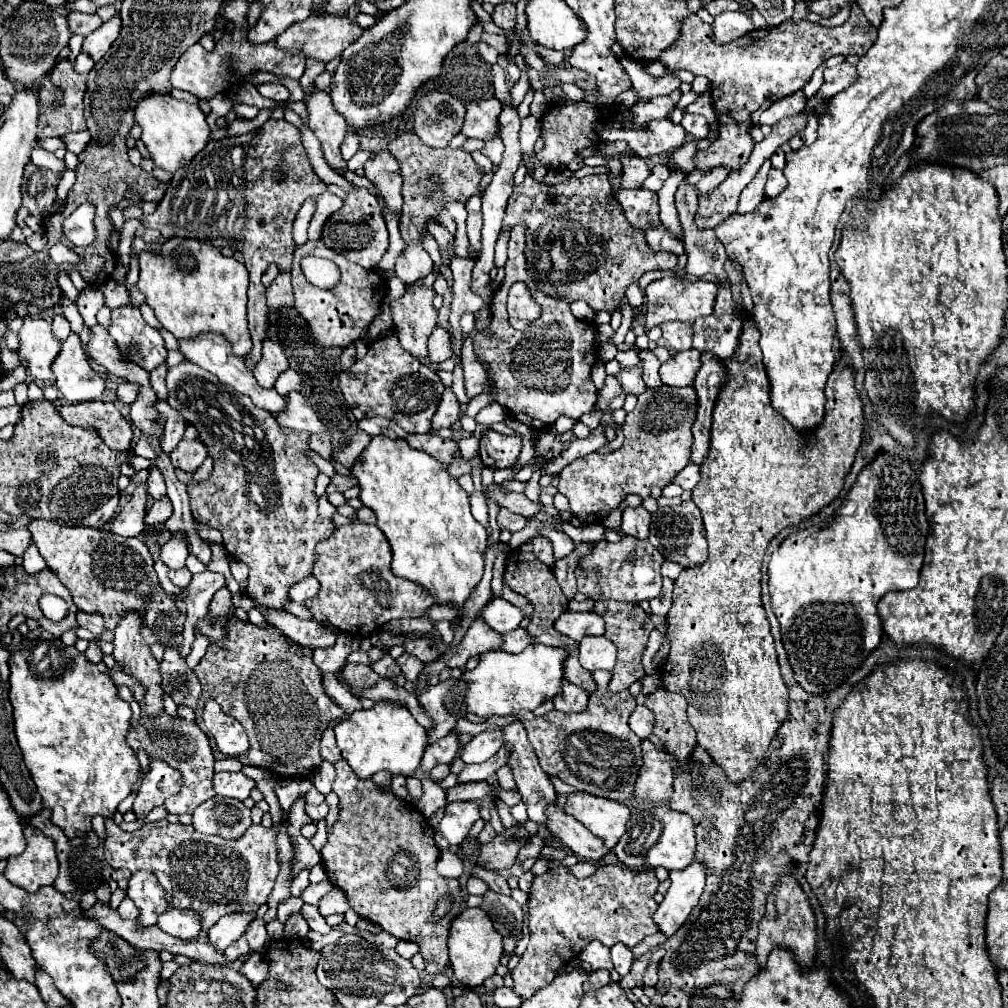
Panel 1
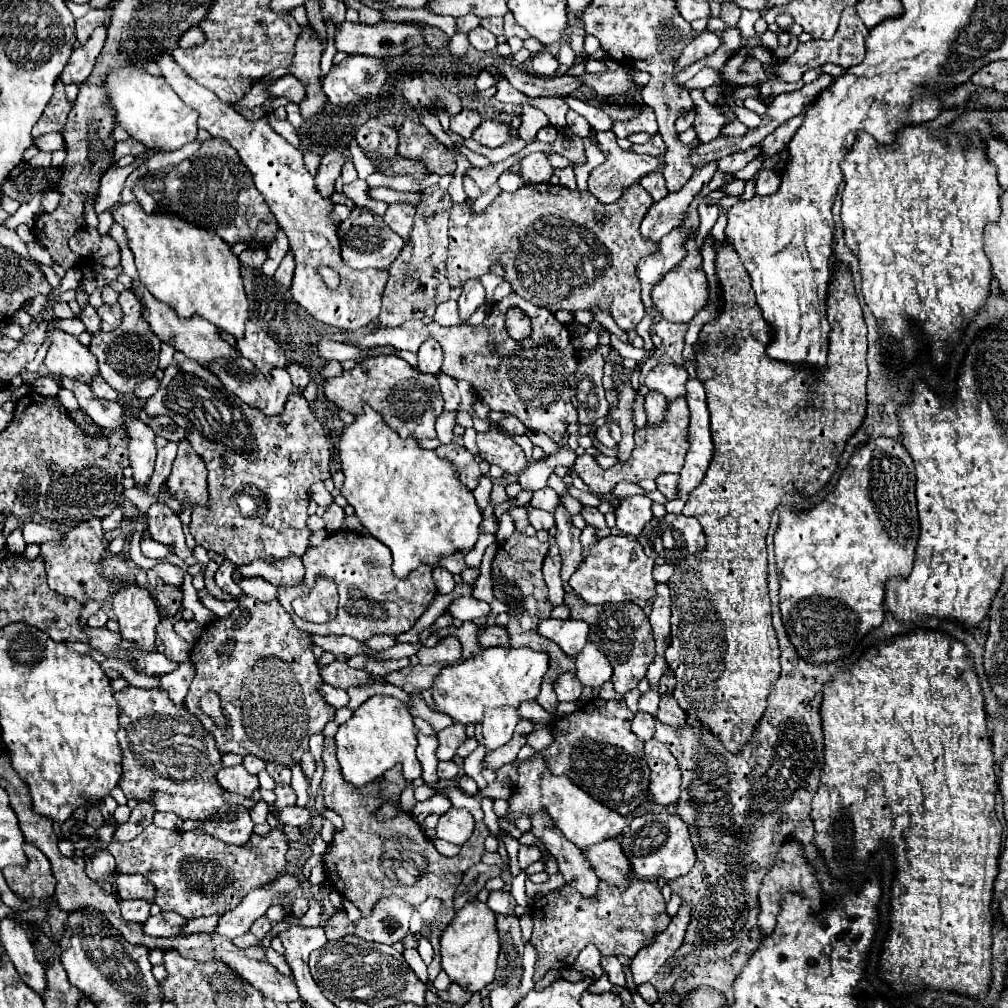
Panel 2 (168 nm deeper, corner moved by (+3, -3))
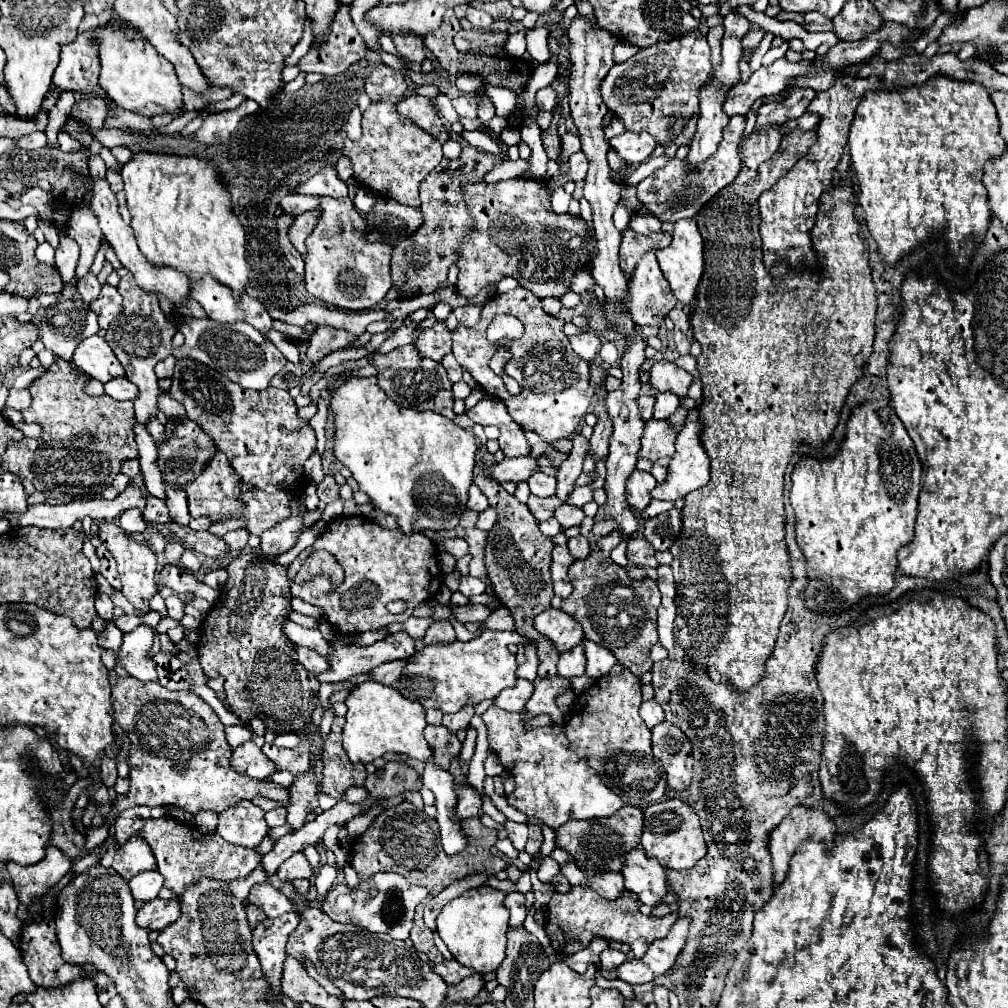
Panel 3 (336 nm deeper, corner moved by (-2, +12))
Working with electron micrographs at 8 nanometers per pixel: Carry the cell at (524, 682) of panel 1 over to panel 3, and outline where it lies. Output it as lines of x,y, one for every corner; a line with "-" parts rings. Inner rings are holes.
482,631
478,637
450,645
428,645
410,657
406,677
398,679
398,691
422,703
426,709
438,709
442,713
456,713
466,705
478,705
484,699
492,699
506,687
516,685
516,649
522,649
526,639
516,631

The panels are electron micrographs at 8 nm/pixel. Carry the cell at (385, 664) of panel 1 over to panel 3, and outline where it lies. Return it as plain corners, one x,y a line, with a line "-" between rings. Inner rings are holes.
410,659
390,661
390,663
384,663
384,665
378,665
376,669
372,669
370,675
372,675
372,679
378,681
378,683
392,685
394,681
398,681
398,679
404,675
404,669
406,669
408,663
410,663

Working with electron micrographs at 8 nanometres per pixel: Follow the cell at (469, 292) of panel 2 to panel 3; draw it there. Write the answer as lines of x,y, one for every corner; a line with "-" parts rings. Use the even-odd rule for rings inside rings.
468,303
468,305
464,305
464,307
454,309
454,315
456,315
456,319
458,319
460,325
472,327
474,323
478,323
478,319
480,319
480,311
482,311
482,305

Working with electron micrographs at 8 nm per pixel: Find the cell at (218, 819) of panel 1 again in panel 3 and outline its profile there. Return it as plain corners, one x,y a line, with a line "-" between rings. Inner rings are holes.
242,799
230,809
218,813
216,833
234,845
258,847
268,833
264,811
252,801

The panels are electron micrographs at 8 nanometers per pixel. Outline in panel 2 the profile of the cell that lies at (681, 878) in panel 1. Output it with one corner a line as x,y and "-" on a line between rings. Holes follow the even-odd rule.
681,906
681,910
677,912
677,916
673,916
673,920
667,926
667,930
657,934
657,938
653,938
653,942
649,946
645,946
645,948
641,948
637,952
637,956
631,962
631,974
633,974
635,986
649,982
657,974
657,970
683,944
685,930
687,930
687,924
691,920
689,912
691,912
689,908

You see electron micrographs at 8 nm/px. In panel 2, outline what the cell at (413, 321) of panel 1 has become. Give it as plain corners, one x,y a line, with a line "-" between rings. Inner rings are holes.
437,184
423,190
423,198
417,204
415,224
409,234
409,242
389,268
389,280
383,292
383,306
379,322
385,326
399,326
411,318
423,318
429,306
445,302
451,286
445,278
443,262
447,256
447,222
451,210
451,196

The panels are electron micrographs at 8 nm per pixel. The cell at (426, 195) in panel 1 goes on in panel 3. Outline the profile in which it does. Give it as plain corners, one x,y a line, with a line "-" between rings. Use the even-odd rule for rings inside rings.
412,95
404,101
400,101
396,105
396,111
398,115
404,119
404,121
410,121
414,123
416,127
424,129
426,133
434,135
440,143
446,143
448,139
452,139
450,131
444,129
442,121
434,115
432,107
430,107
430,101
426,97
420,97
420,95

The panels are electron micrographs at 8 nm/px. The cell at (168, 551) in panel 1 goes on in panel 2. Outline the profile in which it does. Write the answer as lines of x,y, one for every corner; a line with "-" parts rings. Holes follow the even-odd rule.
141,536
141,552
147,558
165,558
165,556
173,554
171,548
167,548
163,544
157,544
153,538
145,538
145,536

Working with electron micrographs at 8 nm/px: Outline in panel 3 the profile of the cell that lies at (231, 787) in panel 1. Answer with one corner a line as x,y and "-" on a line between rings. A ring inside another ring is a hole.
246,741
244,745
234,749
230,765
236,773
242,773
252,779
266,779
276,771
274,763
252,741

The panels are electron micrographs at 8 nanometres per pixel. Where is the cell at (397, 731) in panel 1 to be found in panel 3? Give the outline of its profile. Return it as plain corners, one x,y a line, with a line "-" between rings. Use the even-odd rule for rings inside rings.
376,681
360,683
346,699
348,713
342,731
342,745
352,763
368,765
384,753
404,753
412,759
426,761
432,753
424,739
424,707
406,699
400,691

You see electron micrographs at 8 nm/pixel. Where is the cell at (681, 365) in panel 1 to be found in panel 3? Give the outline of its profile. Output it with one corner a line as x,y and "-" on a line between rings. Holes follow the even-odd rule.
660,359
650,369
650,385
656,391
672,391
684,397
690,383
692,383
692,375
686,369
678,367
674,361

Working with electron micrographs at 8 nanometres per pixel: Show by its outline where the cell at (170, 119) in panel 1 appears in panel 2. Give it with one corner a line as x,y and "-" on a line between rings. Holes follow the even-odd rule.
119,68
107,74
105,90
111,108
115,108
117,124
149,150
159,148
163,152
173,152
195,140
197,114
187,108
187,104
183,104
183,100
173,92
165,78
151,76
143,68

